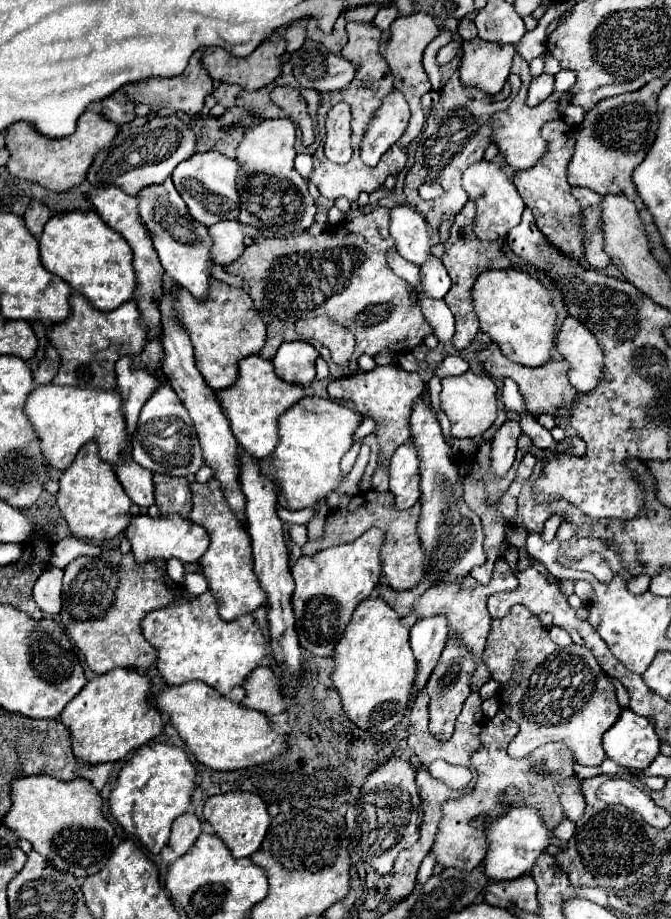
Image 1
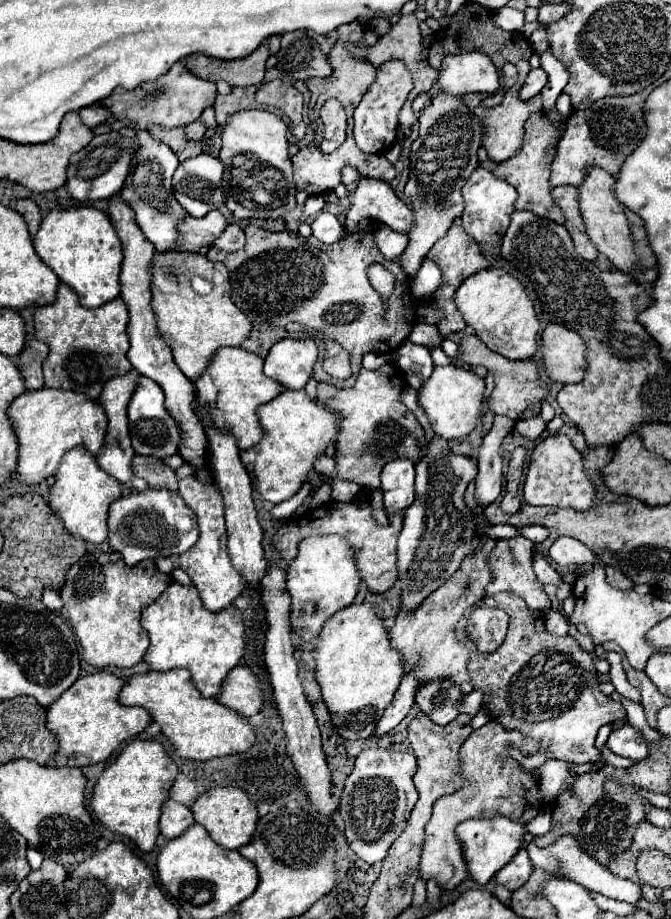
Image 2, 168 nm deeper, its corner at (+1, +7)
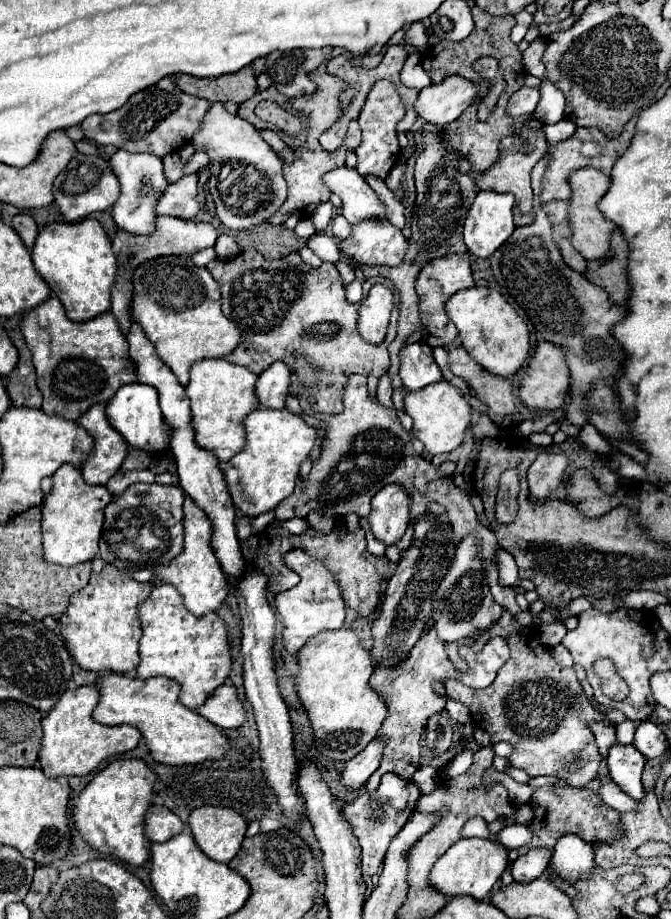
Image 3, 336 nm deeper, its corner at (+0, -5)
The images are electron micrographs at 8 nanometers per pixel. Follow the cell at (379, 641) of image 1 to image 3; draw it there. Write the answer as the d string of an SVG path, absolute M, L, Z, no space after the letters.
M341 628L341 630L333 630L333 632L321 632L321 634L315 634L313 638L309 638L309 642L299 650L297 662L299 662L299 672L295 676L295 690L311 720L315 748L329 760L341 760L341 762L351 760L377 736L377 730L381 728L381 724L387 716L385 702L369 686L369 676L373 674L369 650L361 648L357 632Z

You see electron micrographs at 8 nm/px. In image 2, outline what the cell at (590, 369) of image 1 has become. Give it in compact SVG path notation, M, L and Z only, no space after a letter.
M550 324L542 332L542 352L546 372L562 384L580 382L586 374L586 346L580 334L560 324Z

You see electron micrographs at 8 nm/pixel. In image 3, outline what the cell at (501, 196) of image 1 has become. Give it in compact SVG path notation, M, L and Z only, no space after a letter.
M477 194L463 224L463 240L471 254L489 258L513 234L513 202L513 194Z

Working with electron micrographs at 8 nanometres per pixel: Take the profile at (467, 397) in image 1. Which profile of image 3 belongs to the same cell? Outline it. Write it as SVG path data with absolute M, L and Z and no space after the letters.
M449 382L429 384L421 390L405 394L405 414L413 418L413 434L423 442L423 446L435 456L453 452L463 442L463 434L471 420L471 406L461 396L461 392Z

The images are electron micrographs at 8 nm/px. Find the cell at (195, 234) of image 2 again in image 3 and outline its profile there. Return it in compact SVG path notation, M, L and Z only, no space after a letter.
M157 216L157 226L155 232L151 236L137 236L137 234L125 234L123 230L117 230L117 236L113 240L113 250L119 262L119 270L115 276L115 284L111 288L111 312L117 318L119 328L123 330L123 336L129 334L131 330L131 316L129 316L129 308L131 308L131 274L133 268L145 260L157 258L157 256L191 256L197 250L203 248L211 248L215 246L217 240L217 228L213 224L203 224L203 222L187 222L187 220L179 220L179 218L171 218L171 216Z

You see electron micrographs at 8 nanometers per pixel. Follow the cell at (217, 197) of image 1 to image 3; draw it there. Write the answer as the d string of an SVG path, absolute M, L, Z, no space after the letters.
M183 176L177 182L169 184L163 190L155 210L157 214L167 214L183 220L197 216L203 210L197 200L197 176Z

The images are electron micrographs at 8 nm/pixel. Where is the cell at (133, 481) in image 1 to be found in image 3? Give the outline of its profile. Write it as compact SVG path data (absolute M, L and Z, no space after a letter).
M105 404L91 406L77 420L77 424L95 440L91 456L81 464L83 480L87 484L107 484L107 480L121 468L121 462L127 456L127 442L107 422Z

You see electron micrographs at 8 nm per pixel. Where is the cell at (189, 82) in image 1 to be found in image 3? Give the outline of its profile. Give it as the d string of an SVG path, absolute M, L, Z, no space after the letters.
M169 78L133 94L125 106L113 110L109 114L93 114L81 122L81 130L87 140L95 140L99 144L113 144L121 150L129 152L147 152L157 154L159 158L171 152L179 152L199 128L205 112L209 108L207 100L189 96L181 92Z

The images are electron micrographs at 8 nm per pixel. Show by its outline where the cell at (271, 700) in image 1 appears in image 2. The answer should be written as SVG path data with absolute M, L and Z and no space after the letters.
M236 666L222 684L218 702L244 714L254 716L264 708L264 690L260 678L248 666Z

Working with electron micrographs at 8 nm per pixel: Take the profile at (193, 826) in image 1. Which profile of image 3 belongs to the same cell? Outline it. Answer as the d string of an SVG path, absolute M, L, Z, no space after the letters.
M151 806L145 816L145 838L149 842L165 842L183 830L183 822L165 806Z

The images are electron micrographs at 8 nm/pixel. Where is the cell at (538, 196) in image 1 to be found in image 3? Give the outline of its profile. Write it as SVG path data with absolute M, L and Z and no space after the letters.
M529 120L529 124L525 124L523 128L519 128L517 132L513 132L501 140L501 156L497 158L497 162L493 166L489 166L489 170L485 170L475 180L479 190L511 192L515 196L515 202L517 202L517 206L513 208L515 226L525 226L525 224L533 222L531 170L543 158L545 150L547 150L547 140L545 140L545 132L543 132L543 124L539 124L537 120Z

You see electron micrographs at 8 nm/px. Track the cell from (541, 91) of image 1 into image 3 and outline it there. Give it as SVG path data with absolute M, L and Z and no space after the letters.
M523 86L521 90L517 90L517 92L509 98L507 114L509 114L511 118L533 114L537 102L539 102L539 90L537 90L537 88L527 88L527 86Z

